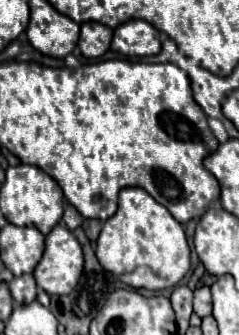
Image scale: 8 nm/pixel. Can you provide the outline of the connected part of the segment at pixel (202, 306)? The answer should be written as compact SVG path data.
M202 286L194 290L194 312L204 318L212 314L212 296L210 296L210 288Z

